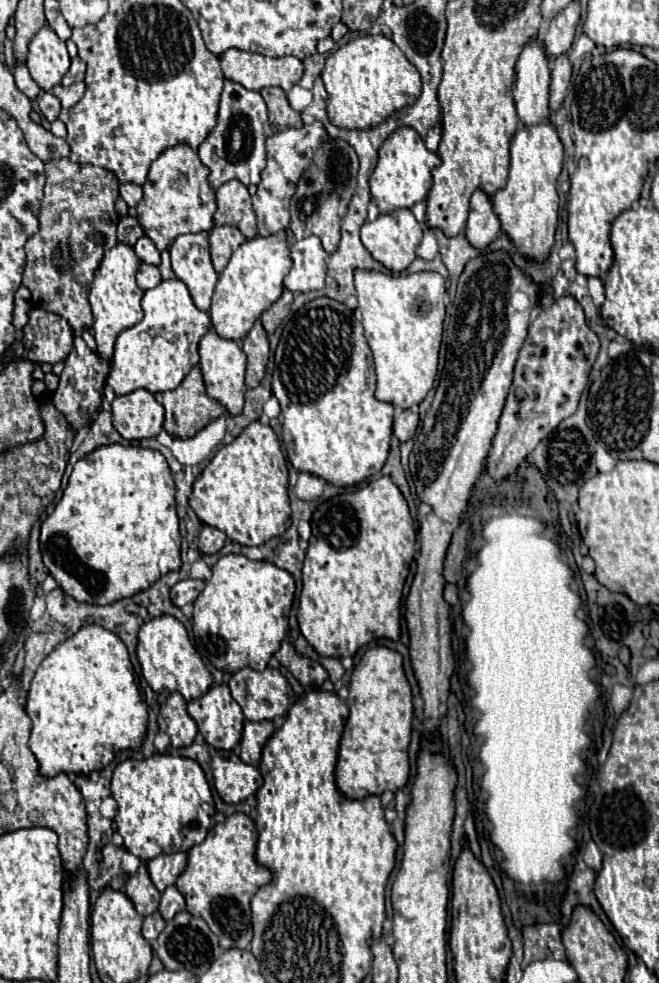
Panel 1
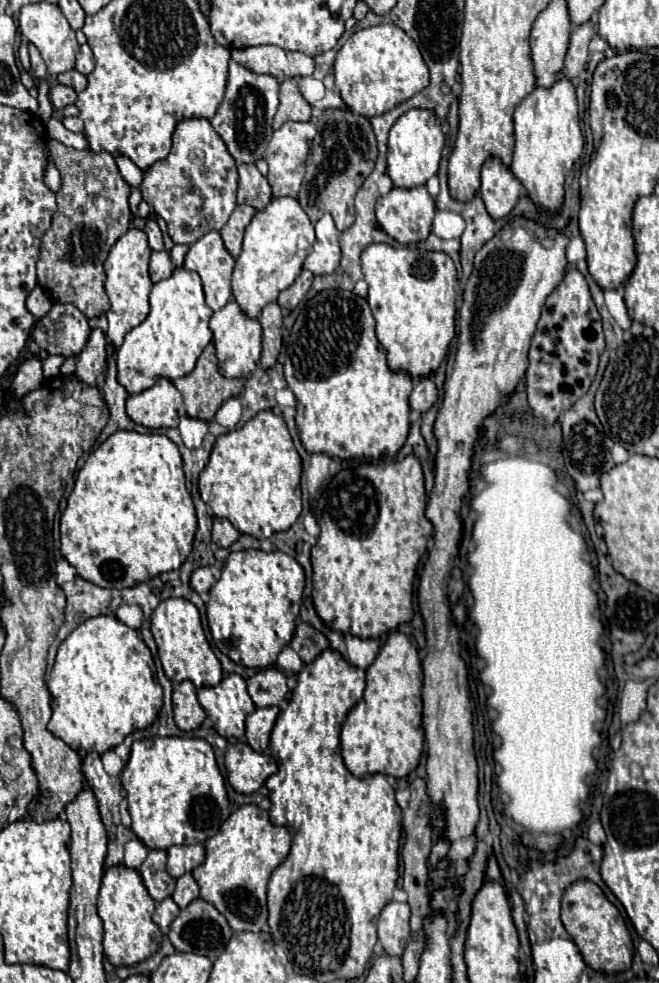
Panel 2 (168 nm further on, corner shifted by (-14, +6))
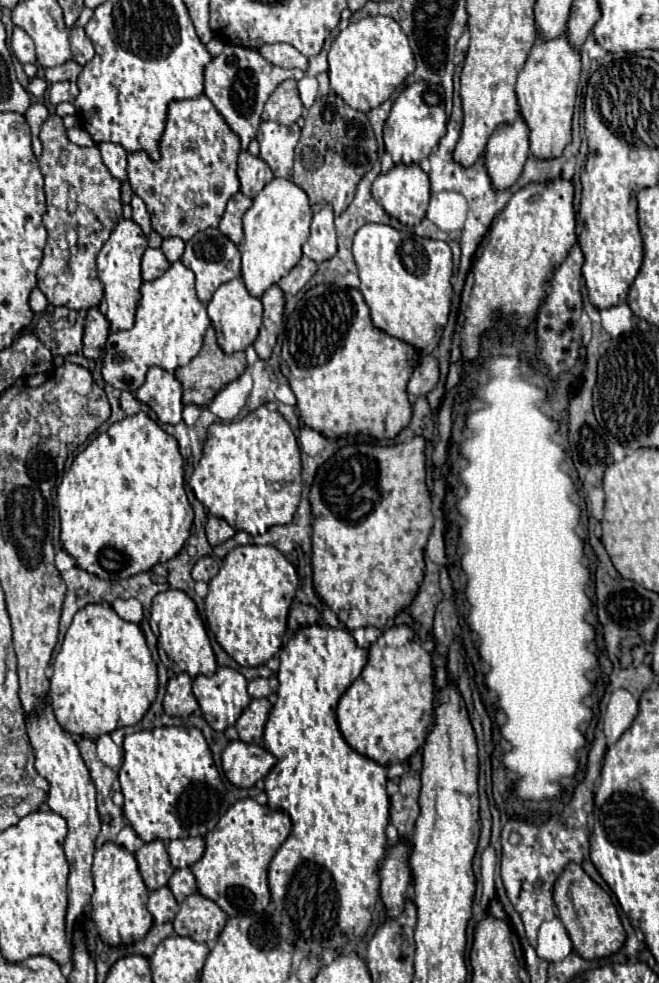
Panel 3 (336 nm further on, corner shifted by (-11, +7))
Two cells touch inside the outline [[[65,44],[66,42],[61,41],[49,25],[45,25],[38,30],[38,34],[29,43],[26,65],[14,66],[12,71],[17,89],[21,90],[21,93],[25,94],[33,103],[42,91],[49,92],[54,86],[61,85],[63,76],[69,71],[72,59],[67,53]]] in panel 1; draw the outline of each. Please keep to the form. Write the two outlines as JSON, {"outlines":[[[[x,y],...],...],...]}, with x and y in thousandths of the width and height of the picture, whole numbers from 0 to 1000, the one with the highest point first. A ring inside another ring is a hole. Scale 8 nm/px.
{"outlines":[[[[68,25],[62,31],[58,31],[58,35],[44,44],[39,66],[47,79],[53,81],[62,93],[74,94],[79,93],[82,87],[93,86],[96,77],[105,72],[109,60],[102,54],[99,45],[100,43],[93,42],[74,25]]],[[[41,66],[21,67],[20,77],[26,91],[32,92],[32,95],[38,96],[44,102],[53,105],[55,100],[64,95],[62,90],[53,84],[53,81],[47,79]]]]}

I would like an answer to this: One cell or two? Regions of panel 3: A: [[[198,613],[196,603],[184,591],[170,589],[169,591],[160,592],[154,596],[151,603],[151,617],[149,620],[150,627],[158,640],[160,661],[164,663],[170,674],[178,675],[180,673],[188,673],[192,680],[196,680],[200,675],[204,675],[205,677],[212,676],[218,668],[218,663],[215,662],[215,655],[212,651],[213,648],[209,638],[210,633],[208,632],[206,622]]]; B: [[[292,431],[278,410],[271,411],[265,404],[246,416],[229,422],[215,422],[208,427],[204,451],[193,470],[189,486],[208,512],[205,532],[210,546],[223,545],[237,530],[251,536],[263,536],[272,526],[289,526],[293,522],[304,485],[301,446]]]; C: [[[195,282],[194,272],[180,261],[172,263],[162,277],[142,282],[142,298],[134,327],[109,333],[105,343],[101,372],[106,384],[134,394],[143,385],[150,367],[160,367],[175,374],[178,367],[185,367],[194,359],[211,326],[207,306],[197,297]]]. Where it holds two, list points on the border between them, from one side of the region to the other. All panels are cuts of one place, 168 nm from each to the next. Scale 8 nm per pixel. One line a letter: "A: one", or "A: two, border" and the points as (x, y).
A: one
B: two, border (208, 515), (223, 518), (236, 530)
C: one

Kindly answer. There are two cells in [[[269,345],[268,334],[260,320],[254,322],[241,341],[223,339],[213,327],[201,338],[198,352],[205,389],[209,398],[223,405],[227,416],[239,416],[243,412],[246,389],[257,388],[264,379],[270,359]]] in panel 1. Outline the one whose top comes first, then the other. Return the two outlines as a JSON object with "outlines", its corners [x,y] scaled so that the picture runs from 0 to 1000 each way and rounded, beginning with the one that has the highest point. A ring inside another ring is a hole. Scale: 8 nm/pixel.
{"outlines":[[[[396,327],[385,328],[378,340],[364,347],[366,354],[375,363],[372,393],[373,396],[390,395],[401,386],[405,368],[410,365],[407,340]]],[[[323,333],[305,344],[300,352],[303,376],[314,402],[338,412],[344,423],[358,424],[369,419],[370,403],[373,401],[372,379],[375,363],[364,347],[335,344]]]]}

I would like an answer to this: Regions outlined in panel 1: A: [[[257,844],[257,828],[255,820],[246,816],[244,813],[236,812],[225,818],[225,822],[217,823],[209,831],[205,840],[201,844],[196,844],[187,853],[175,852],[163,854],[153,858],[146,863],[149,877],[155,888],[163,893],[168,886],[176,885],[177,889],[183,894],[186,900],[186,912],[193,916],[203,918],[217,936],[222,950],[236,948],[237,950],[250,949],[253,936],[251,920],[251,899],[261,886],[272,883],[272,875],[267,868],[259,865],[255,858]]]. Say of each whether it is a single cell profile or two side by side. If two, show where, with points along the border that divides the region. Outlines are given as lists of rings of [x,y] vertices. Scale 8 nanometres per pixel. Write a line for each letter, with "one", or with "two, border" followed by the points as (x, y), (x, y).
A: two, border (187, 853), (186, 865), (178, 875), (176, 884)

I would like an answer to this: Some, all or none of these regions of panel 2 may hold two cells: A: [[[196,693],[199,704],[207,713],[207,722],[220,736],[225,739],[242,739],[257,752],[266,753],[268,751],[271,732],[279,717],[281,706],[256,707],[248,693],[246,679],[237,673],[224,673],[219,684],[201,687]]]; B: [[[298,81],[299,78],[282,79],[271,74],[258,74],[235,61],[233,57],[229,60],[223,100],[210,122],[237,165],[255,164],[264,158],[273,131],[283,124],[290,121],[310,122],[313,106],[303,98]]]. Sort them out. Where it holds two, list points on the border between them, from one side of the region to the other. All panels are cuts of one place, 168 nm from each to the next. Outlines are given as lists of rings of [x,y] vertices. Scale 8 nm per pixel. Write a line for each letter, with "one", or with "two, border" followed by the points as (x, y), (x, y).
A: two, border (256, 707), (244, 720), (243, 739)
B: two, border (282, 79), (278, 87), (278, 105), (271, 124), (274, 129)

